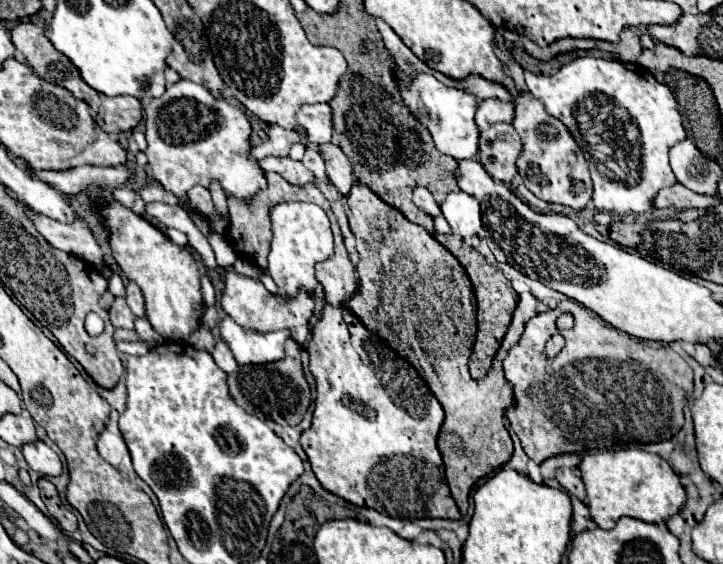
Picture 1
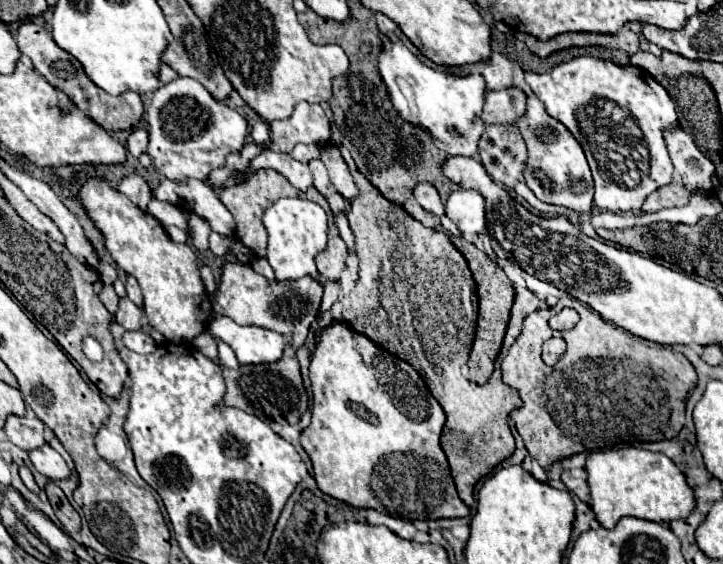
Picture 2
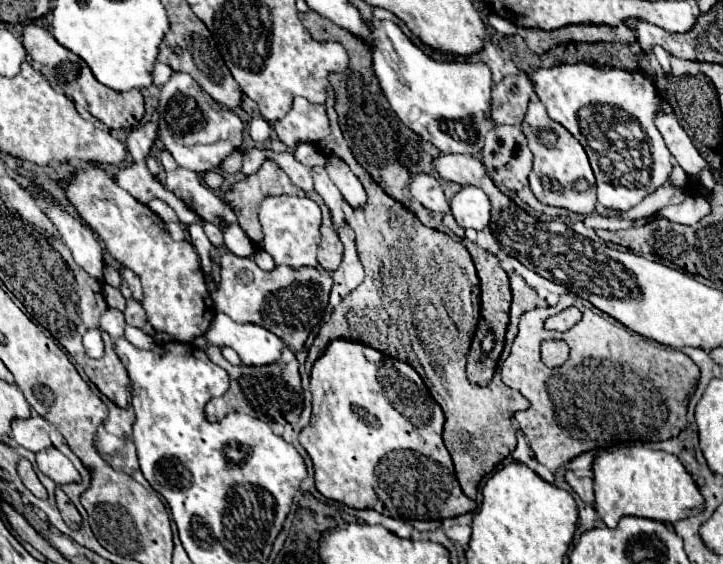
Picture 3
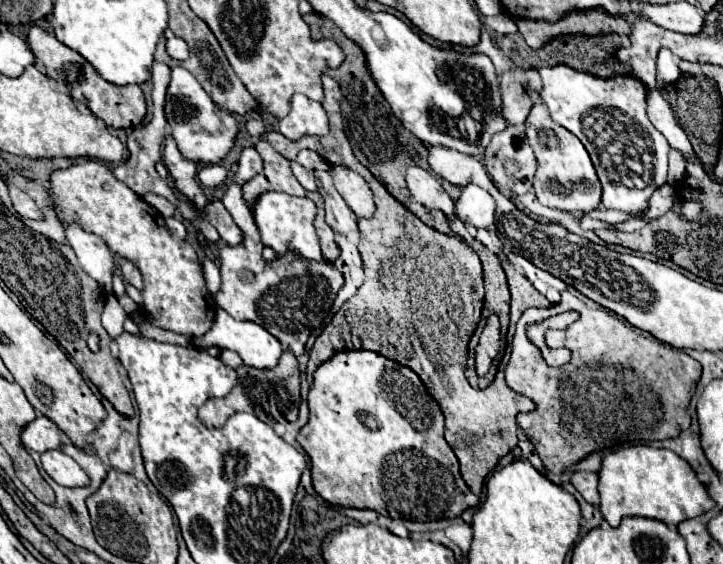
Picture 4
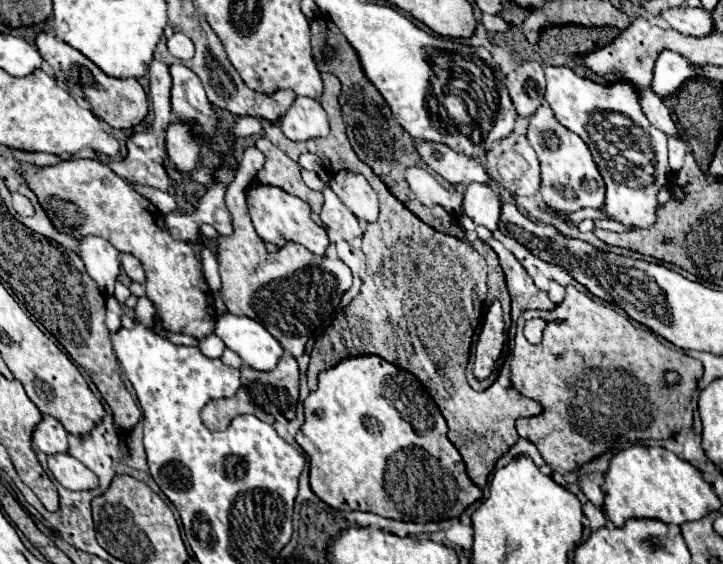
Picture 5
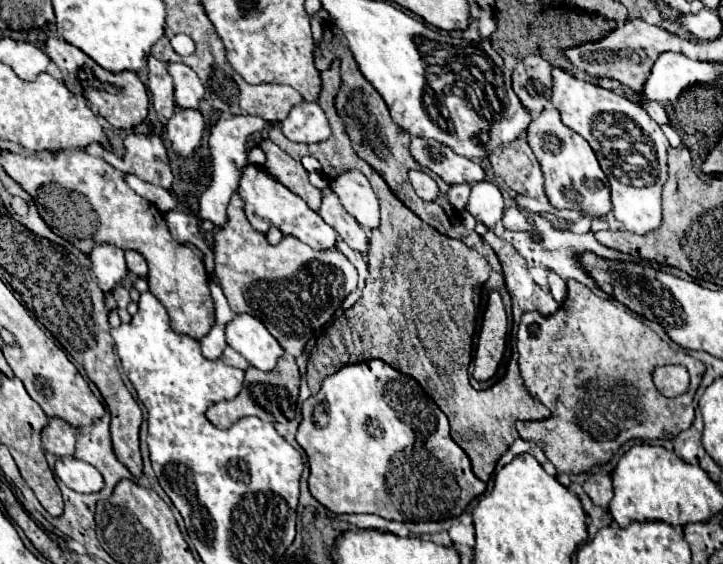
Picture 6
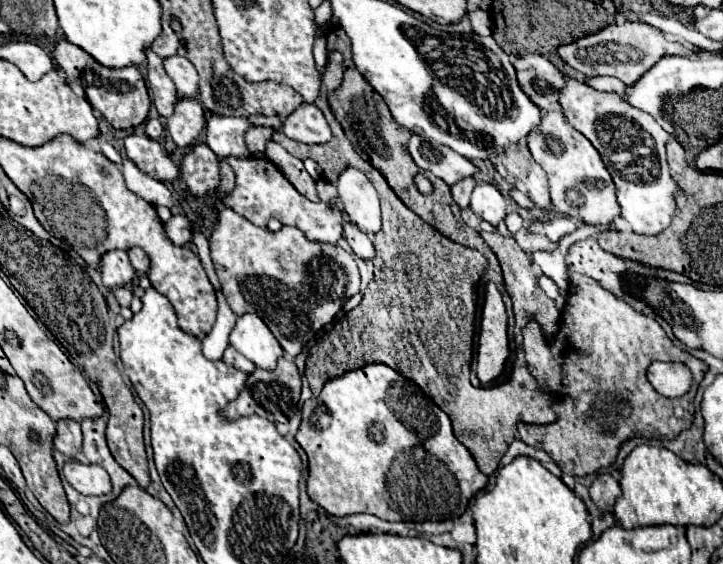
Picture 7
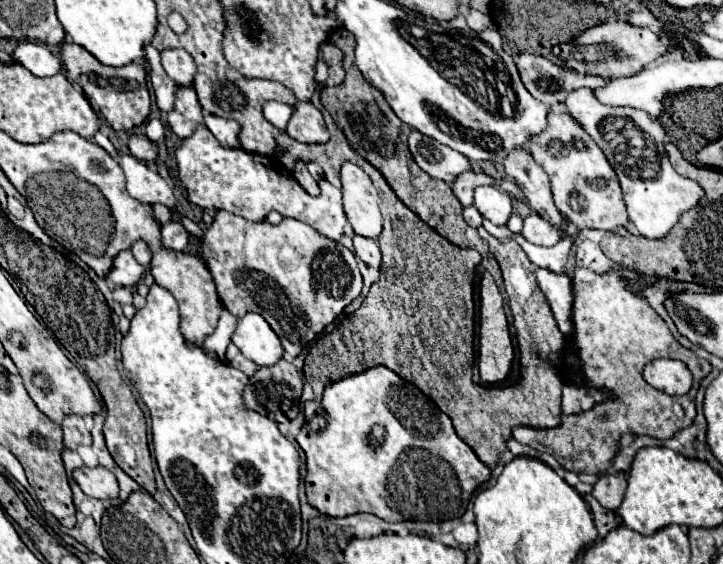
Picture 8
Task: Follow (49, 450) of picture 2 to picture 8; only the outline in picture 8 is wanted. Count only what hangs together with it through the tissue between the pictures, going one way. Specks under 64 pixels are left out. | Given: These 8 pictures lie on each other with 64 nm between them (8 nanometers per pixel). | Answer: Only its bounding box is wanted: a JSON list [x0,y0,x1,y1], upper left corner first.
[74,466,120,500]

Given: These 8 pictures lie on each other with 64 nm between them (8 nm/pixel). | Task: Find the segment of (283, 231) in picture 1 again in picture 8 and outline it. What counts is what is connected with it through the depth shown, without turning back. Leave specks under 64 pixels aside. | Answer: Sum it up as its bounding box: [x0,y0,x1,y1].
[176,124,348,240]

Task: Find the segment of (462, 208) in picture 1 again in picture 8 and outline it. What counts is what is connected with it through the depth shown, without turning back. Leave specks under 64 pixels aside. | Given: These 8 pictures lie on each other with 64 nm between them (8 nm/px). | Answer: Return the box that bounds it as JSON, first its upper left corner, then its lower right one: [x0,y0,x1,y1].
[474,186,514,224]

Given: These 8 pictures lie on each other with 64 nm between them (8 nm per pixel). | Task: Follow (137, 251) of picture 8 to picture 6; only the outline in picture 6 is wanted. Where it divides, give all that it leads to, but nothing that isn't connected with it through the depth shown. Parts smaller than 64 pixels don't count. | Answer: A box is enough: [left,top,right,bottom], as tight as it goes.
[126,250,148,276]

